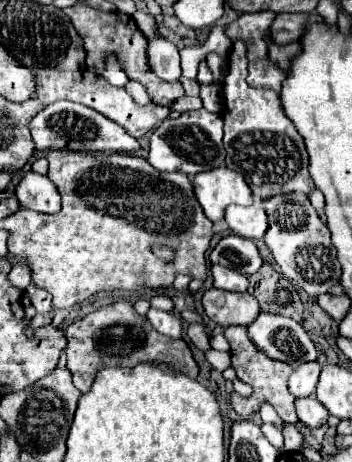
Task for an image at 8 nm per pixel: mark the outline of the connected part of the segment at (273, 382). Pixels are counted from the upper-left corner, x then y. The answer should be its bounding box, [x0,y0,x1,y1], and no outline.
[224,325,298,423]

